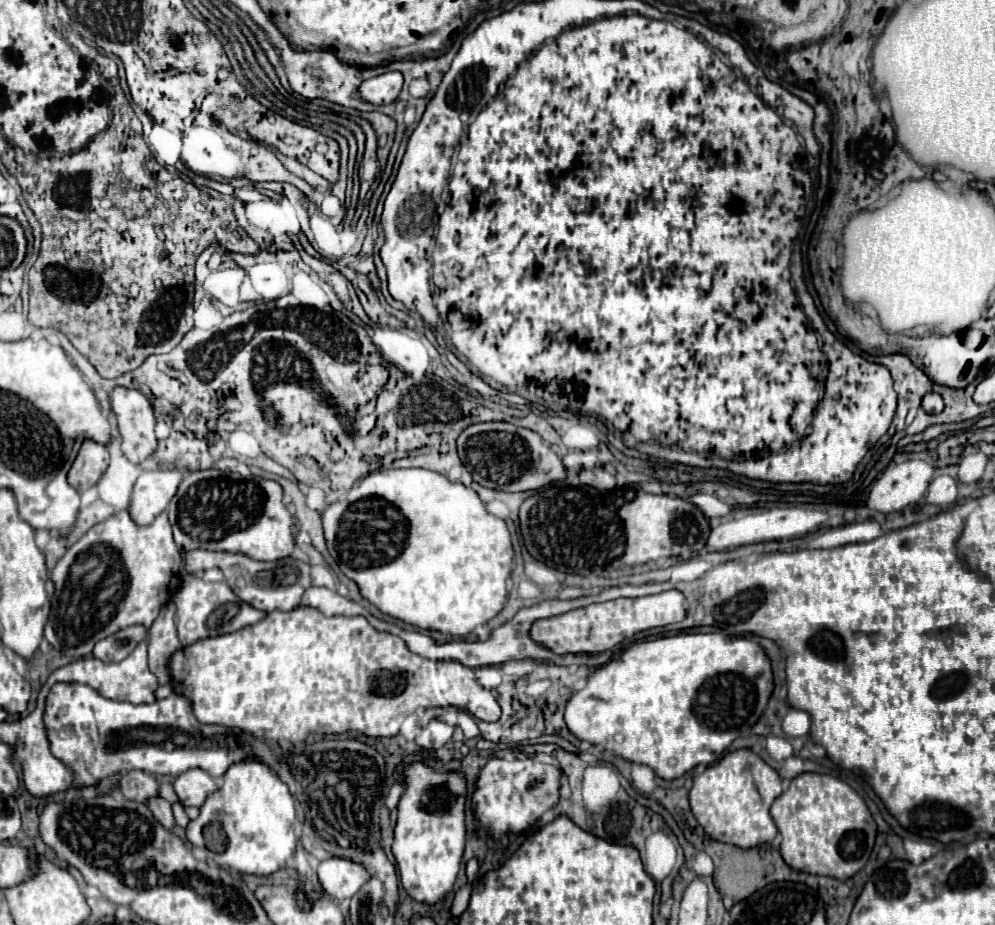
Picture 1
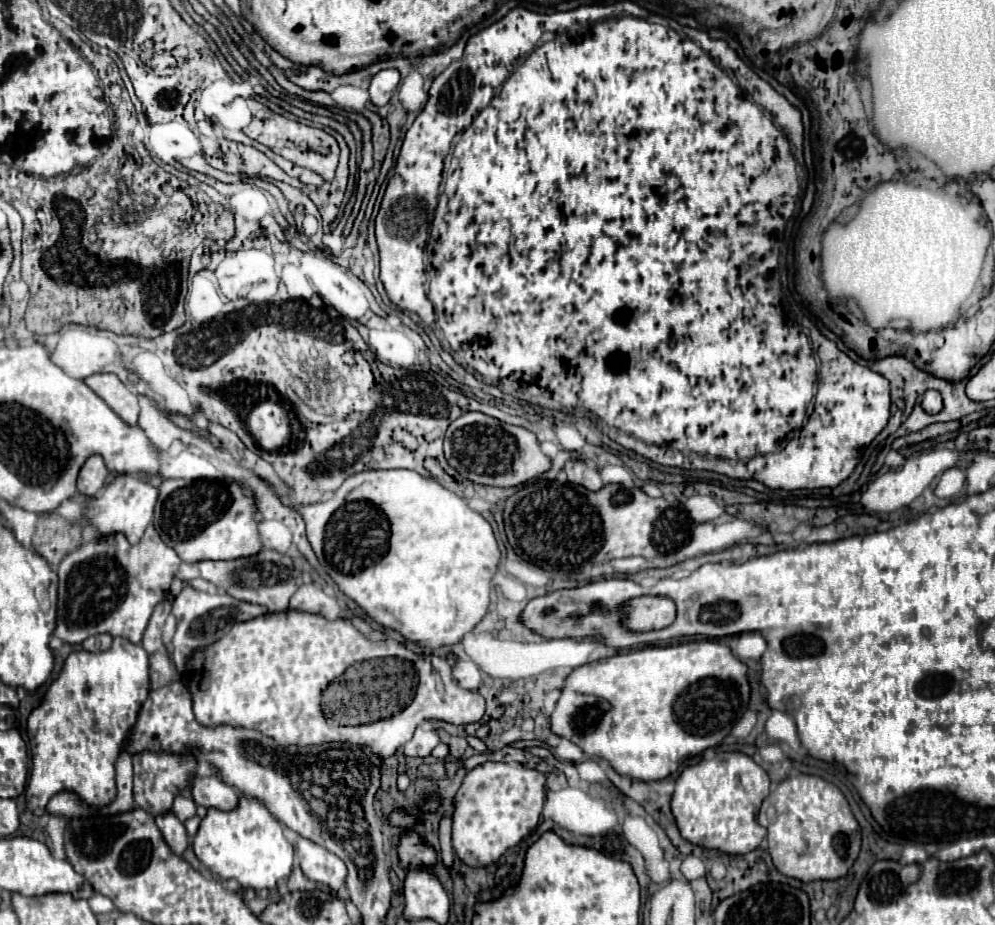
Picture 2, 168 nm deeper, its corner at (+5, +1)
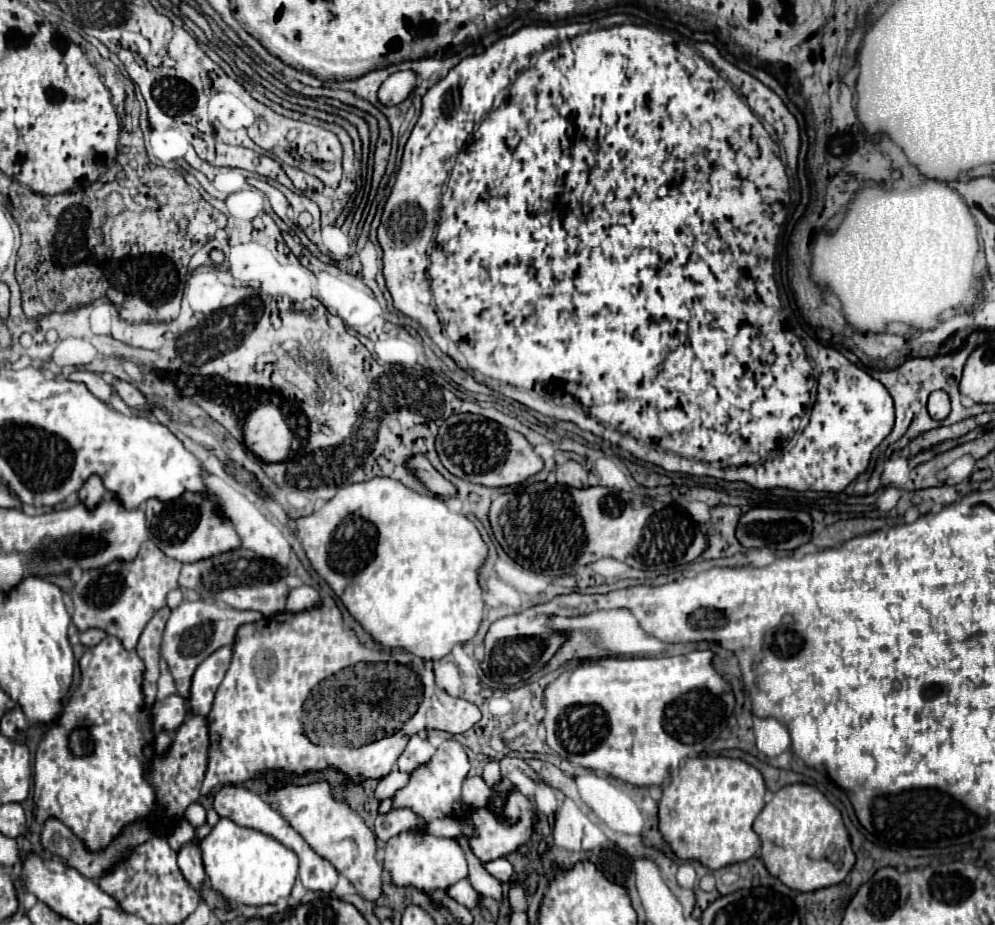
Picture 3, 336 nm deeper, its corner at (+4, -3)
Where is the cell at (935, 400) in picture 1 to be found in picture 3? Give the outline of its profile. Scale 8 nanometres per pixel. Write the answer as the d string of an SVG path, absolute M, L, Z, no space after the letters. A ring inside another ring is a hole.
M932 392L928 398L928 414L934 420L944 420L950 414L950 398L946 392Z

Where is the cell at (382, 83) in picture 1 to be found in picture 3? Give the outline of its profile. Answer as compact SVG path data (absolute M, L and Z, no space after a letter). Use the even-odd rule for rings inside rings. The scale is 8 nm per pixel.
M406 70L406 72L394 72L392 76L388 76L380 90L378 90L378 100L384 106L396 106L400 104L404 98L408 98L408 94L416 88L418 78L414 72Z

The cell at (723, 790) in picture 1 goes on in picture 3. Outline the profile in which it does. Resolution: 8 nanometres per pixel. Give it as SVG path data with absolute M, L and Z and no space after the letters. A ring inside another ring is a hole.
M686 758L678 774L662 790L658 802L660 832L682 860L700 860L712 870L744 862L758 854L762 844L752 824L764 808L764 794L762 774L740 758Z

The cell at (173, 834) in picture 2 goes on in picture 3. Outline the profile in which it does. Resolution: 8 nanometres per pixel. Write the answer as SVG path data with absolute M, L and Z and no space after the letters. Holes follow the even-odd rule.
M186 842L180 852L178 852L178 866L184 874L184 878L194 886L200 888L204 882L204 866L202 866L202 856L200 856L200 846L194 842Z

